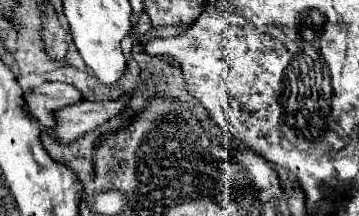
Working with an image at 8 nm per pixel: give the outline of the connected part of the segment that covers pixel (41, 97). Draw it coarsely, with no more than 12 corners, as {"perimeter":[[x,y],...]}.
{"perimeter":[[44,82],[24,94],[30,112],[54,128],[54,112],[84,100],[78,88]]}

